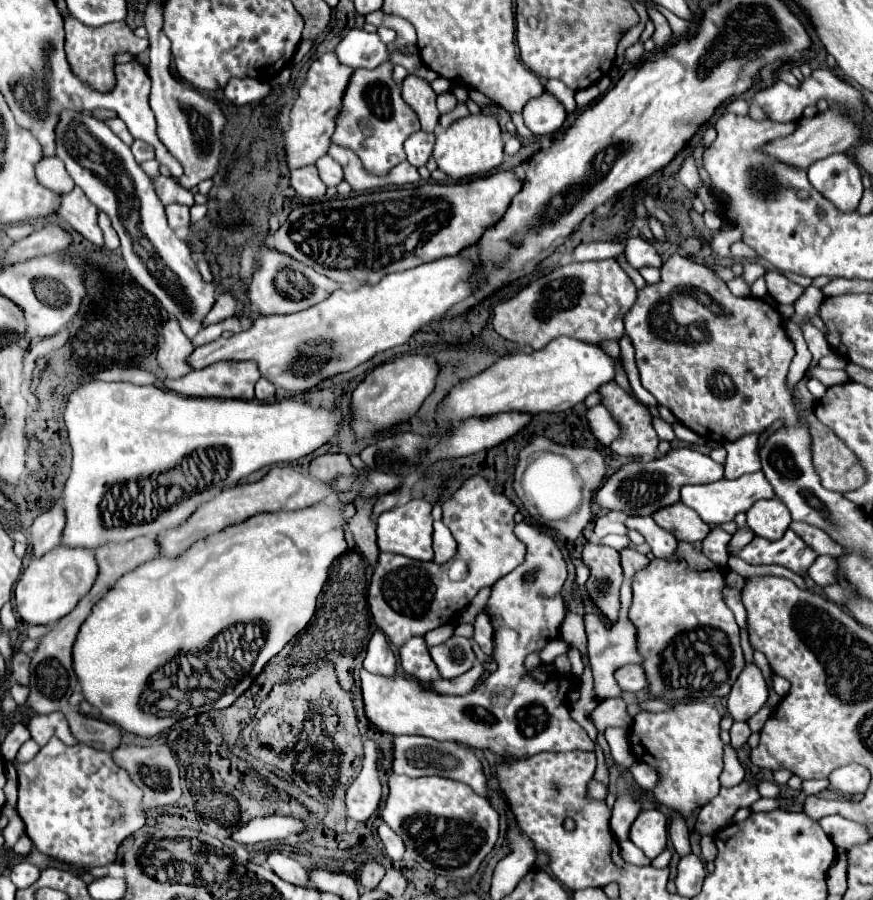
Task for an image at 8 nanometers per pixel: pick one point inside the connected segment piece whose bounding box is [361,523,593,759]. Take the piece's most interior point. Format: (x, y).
(509, 714)

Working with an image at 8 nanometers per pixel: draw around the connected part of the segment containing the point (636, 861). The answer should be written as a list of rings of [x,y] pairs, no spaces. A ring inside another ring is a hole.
[[[623,841],[621,843],[621,857],[631,863],[631,865],[649,865],[651,861],[643,855],[643,851],[639,847],[635,847],[631,841]]]

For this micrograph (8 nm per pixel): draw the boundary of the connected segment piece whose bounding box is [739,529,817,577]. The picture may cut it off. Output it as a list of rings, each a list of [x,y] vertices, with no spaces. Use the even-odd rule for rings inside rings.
[[[791,529],[777,541],[755,535],[753,541],[739,551],[739,557],[751,565],[783,565],[801,577],[805,577],[807,567],[817,559],[815,551]]]

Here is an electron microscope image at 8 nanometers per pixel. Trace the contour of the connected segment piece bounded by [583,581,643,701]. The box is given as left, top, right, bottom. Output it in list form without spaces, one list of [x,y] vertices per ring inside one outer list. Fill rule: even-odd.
[[[623,583],[621,585],[621,611],[619,611],[619,623],[615,623],[615,627],[607,627],[607,619],[603,619],[603,615],[586,614],[584,615],[585,631],[588,639],[588,655],[593,665],[593,677],[595,677],[595,695],[599,701],[609,699],[609,697],[619,697],[621,691],[615,685],[615,671],[623,665],[629,663],[643,663],[641,653],[637,651],[637,635],[635,635],[635,625],[631,623],[627,611],[631,605],[631,583]]]

